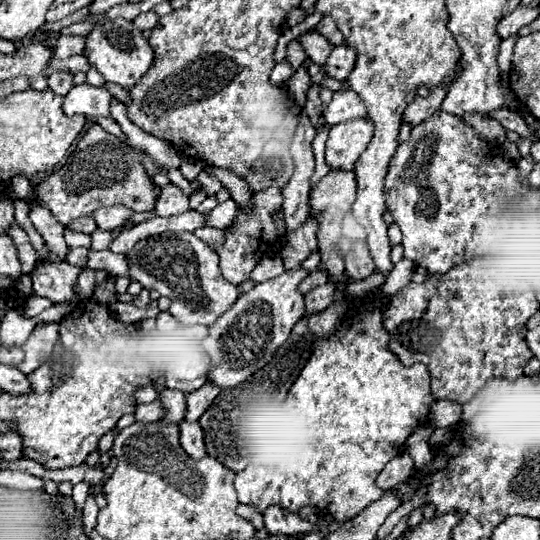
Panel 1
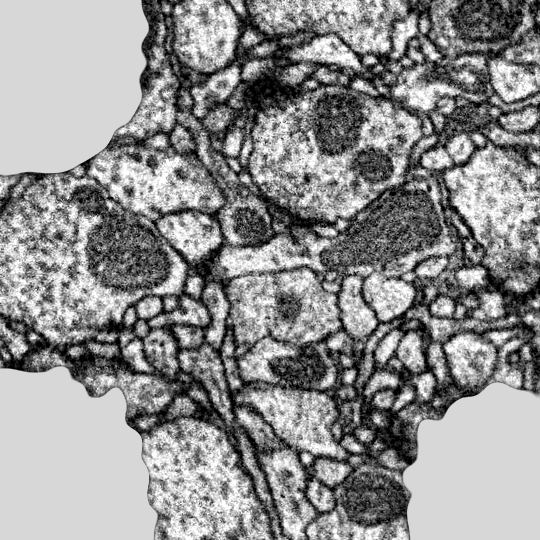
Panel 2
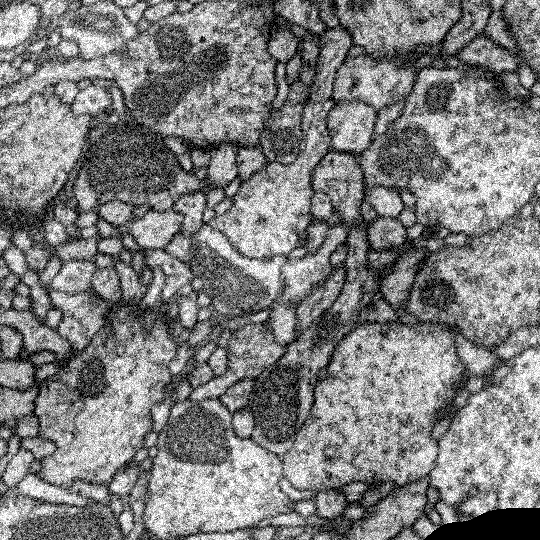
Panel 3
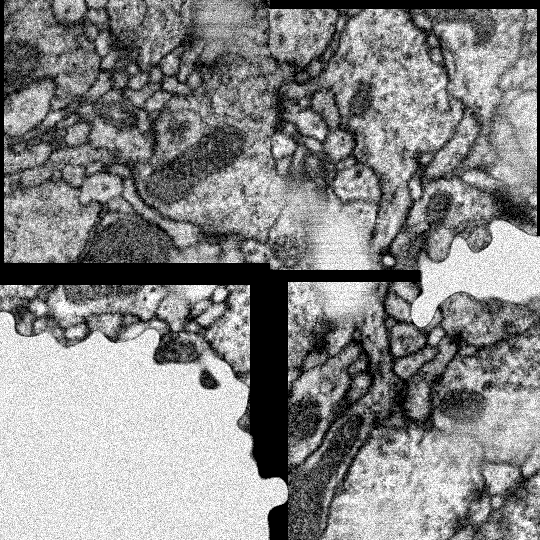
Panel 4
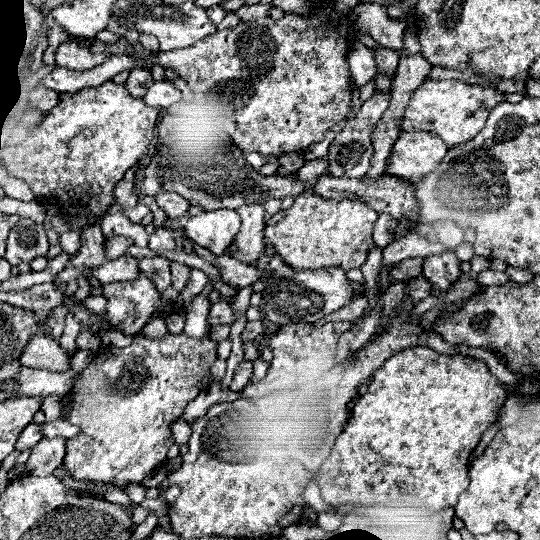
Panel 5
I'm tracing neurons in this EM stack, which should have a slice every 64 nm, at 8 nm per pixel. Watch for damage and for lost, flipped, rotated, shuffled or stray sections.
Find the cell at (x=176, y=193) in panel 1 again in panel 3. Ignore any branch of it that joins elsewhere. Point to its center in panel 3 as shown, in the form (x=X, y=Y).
(x=193, y=205)

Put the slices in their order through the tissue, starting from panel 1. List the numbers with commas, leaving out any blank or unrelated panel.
1, 4, 3, 5, 2

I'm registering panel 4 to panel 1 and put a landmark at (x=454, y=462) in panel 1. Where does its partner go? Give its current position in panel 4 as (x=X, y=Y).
(x=518, y=529)

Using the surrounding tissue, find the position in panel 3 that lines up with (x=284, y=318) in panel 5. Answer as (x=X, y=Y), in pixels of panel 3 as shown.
(x=234, y=310)

